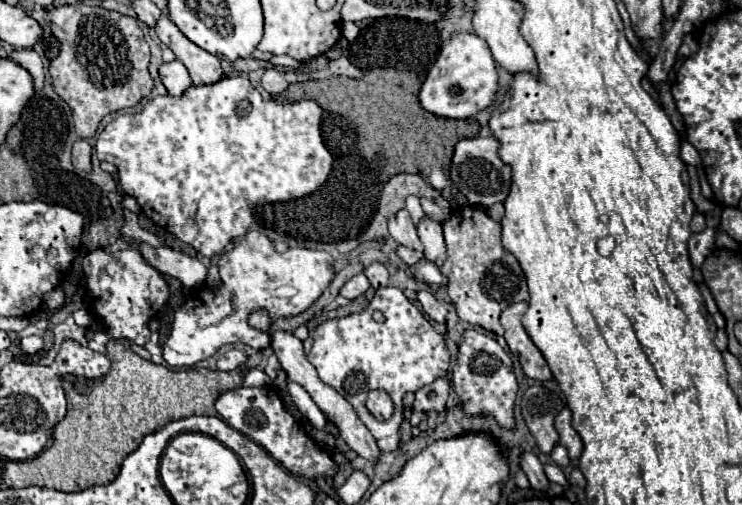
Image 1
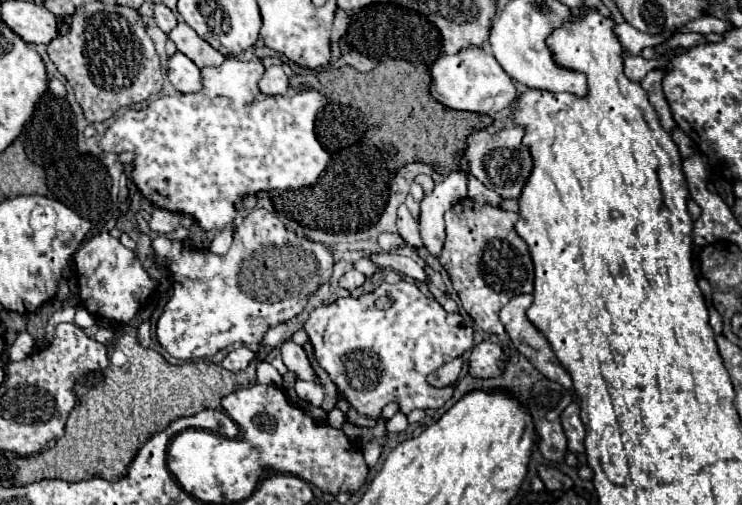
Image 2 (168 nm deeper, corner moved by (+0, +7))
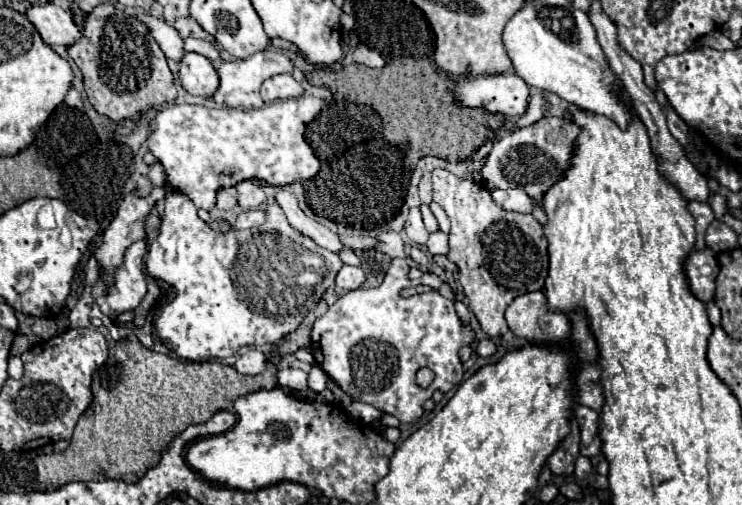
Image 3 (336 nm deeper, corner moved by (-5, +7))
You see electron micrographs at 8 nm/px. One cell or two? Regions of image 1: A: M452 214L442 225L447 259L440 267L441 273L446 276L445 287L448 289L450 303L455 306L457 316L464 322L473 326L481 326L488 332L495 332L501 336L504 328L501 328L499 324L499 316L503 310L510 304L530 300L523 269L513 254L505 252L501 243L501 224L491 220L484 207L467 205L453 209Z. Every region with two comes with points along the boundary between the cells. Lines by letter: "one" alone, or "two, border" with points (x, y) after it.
A: one

